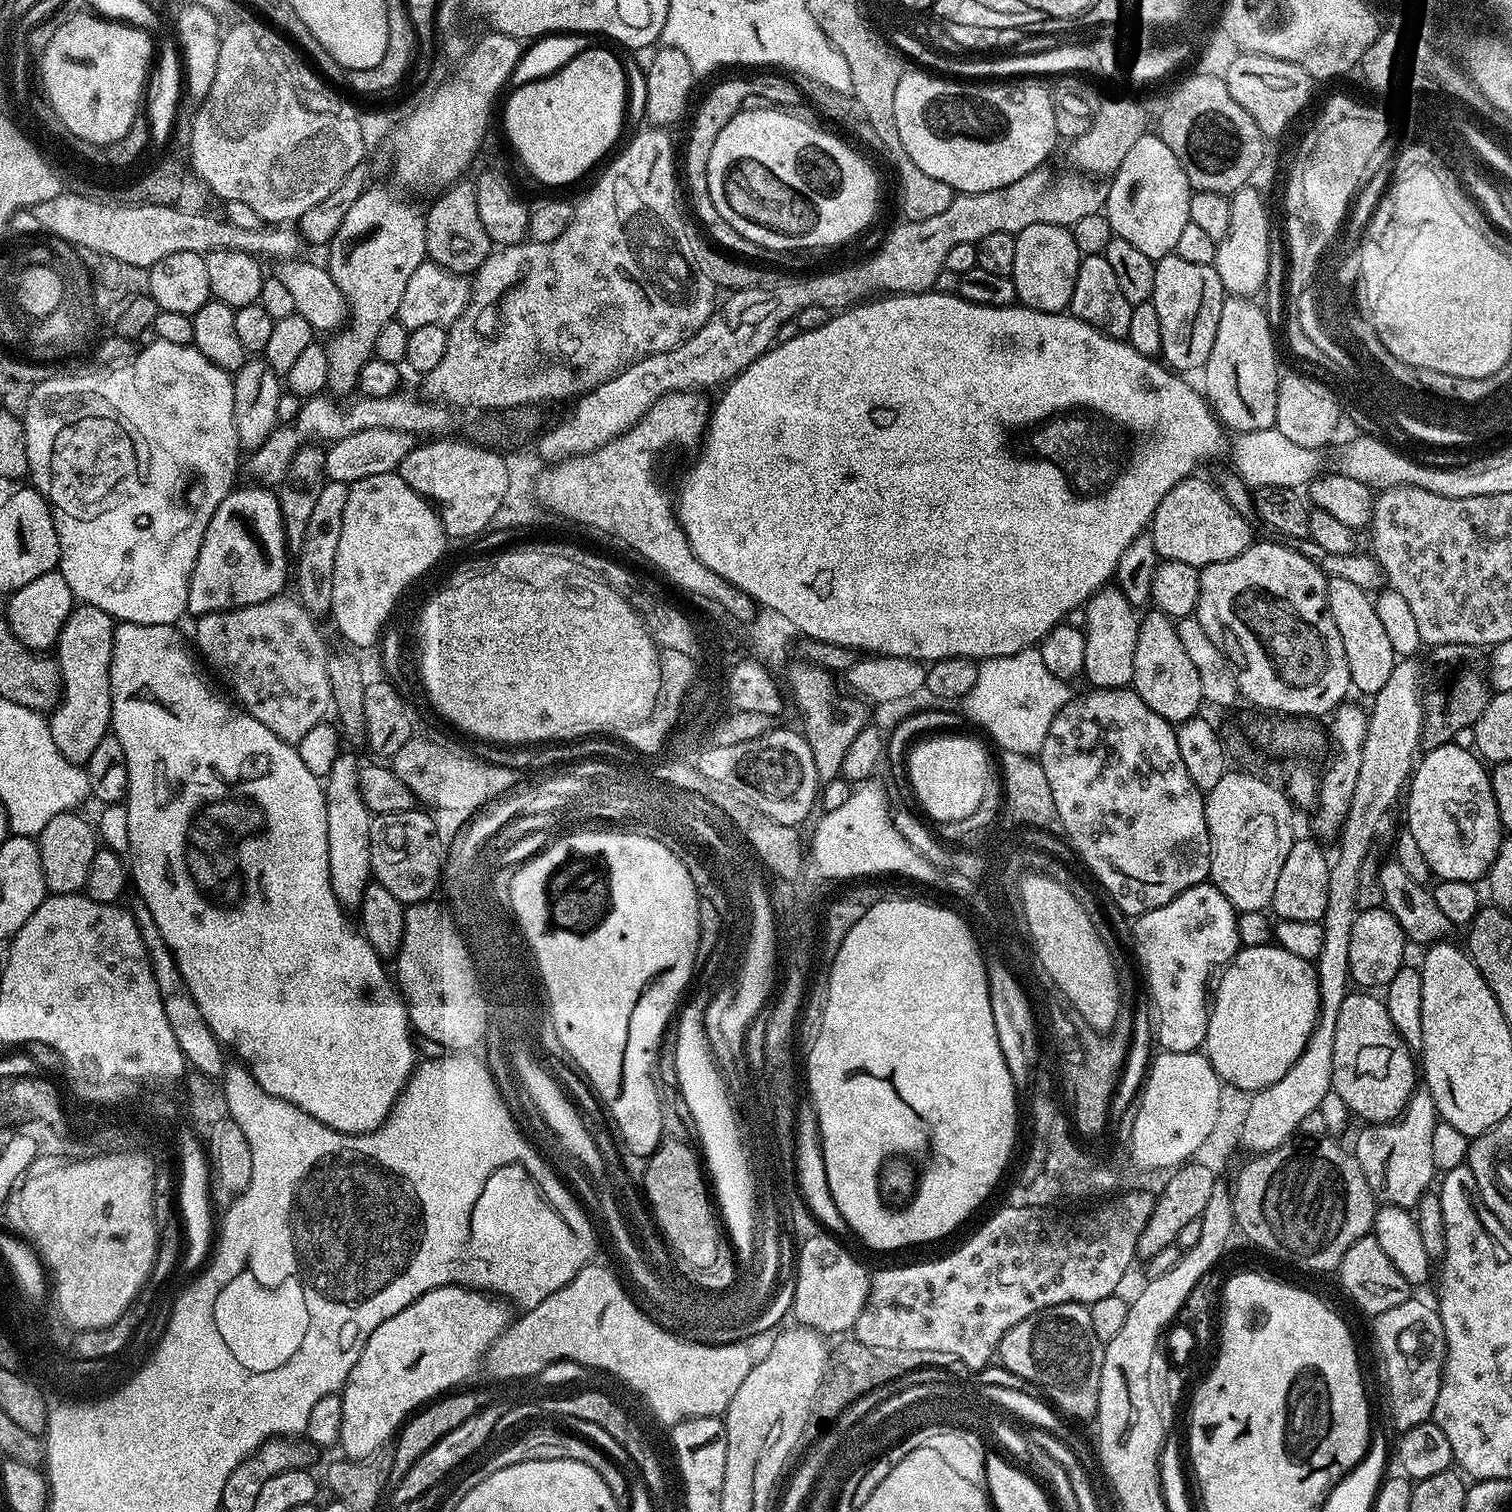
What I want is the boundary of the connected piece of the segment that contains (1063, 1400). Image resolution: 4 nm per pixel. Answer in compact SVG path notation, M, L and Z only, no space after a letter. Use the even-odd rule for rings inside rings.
M1066 1302L1036 1312L1030 1318L1022 1318L1018 1326L1012 1326L1002 1338L998 1349L998 1360L1003 1368L1018 1374L1018 1378L1026 1378L1028 1385L1037 1393L1047 1397L1065 1417L1073 1416L1076 1420L1091 1421L1098 1410L1102 1378L1102 1366L1098 1366L1096 1354L1104 1354L1104 1345L1101 1344L1098 1334L1094 1334L1089 1305Z

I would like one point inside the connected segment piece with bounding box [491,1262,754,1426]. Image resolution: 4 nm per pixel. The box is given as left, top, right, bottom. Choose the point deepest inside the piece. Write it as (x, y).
(591, 1321)

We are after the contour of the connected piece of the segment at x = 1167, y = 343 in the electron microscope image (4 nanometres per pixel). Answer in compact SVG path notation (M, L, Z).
M1174 254L1156 261L1150 302L1158 310L1162 325L1160 356L1167 367L1180 374L1203 369L1206 358L1210 358L1210 346L1214 346L1214 334L1218 334L1218 318L1225 299L1222 278L1218 278L1213 265L1198 266Z

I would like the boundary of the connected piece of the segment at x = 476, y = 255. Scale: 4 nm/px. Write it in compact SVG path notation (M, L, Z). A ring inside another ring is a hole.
M461 178L441 192L444 193L433 202L432 209L427 209L424 221L427 259L451 272L474 274L494 251L493 242L482 226L482 218L478 218L475 183Z

